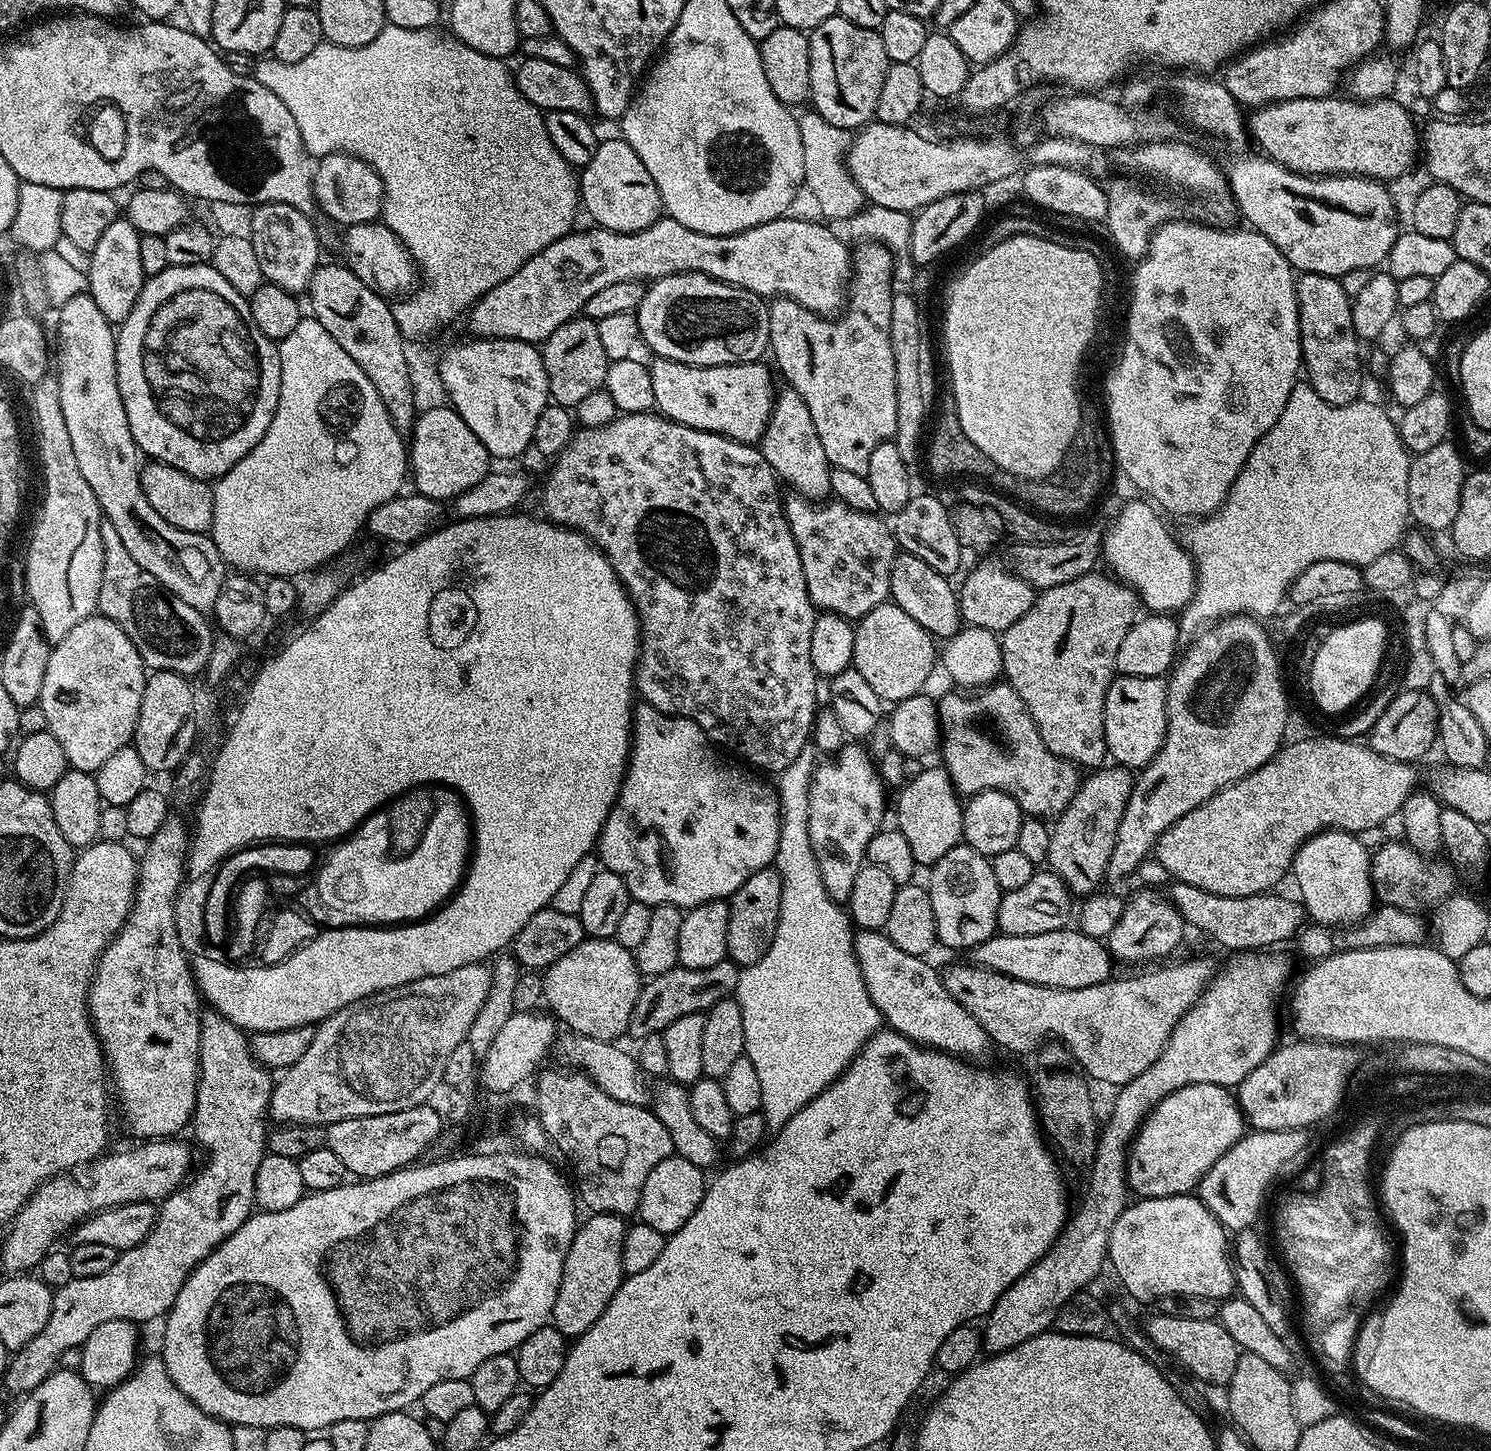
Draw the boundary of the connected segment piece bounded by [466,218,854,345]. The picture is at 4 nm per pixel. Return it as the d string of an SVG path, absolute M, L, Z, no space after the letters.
M671 218L655 220L649 228L641 232L615 232L599 226L591 226L585 232L573 230L567 236L550 242L550 246L534 254L534 258L530 258L517 272L510 274L506 282L498 282L494 290L481 296L467 313L468 328L476 338L524 340L527 344L539 345L550 334L554 334L558 326L581 315L586 302L590 302L590 298L594 298L598 290L606 290L606 286L614 286L614 282L651 282L679 272L701 272L718 282L745 288L765 298L793 300L821 318L835 317L845 307L846 297L850 292L850 281L854 275L853 253L850 248L848 252L849 245L833 229L832 233L827 228L827 223L788 219L771 220L745 232L725 236L695 232Z

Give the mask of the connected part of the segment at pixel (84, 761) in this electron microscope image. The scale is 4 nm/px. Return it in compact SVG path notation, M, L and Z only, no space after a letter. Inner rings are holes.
M93 614L87 616L82 622L78 622L78 626L74 626L74 630L70 630L70 634L66 634L66 638L62 638L62 642L51 645L48 653L48 661L46 662L46 678L42 678L42 694L38 701L40 709L46 713L46 722L48 723L48 731L54 734L54 738L58 738L62 750L66 753L69 769L77 772L95 772L102 766L102 762L106 762L118 750L129 747L133 743L136 735L136 723L138 722L138 710L142 706L142 690L144 689L144 681L146 679L146 669L144 659L138 654L138 650L134 646L134 642L130 642L130 638L122 630L122 626L118 626L110 618Z

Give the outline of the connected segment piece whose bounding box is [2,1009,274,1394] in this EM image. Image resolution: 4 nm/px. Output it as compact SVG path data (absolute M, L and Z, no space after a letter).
M212 1009L201 1013L199 1054L196 1108L192 1111L190 1128L191 1131L196 1131L197 1142L209 1152L204 1169L181 1184L179 1190L164 1197L150 1234L146 1234L146 1238L138 1242L138 1246L119 1253L110 1270L95 1278L68 1278L60 1289L57 1287L53 1291L50 1318L46 1318L46 1326L42 1326L42 1330L38 1330L38 1334L34 1334L34 1338L30 1338L26 1346L11 1353L8 1370L2 1376L10 1391L20 1392L19 1394L34 1391L46 1377L57 1371L62 1354L66 1354L66 1350L79 1348L86 1342L86 1338L90 1338L90 1334L94 1334L94 1330L98 1330L98 1326L102 1326L102 1322L130 1320L140 1326L143 1325L143 1320L167 1317L188 1275L211 1254L217 1244L221 1244L253 1215L256 1208L254 1174L258 1174L258 1166L266 1155L264 1119L267 1121L270 1116L268 1103L274 1087L273 1073L253 1058L244 1030Z

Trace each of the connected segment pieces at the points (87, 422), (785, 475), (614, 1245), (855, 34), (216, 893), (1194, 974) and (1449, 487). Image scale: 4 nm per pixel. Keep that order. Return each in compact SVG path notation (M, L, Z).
M86 292L70 298L59 307L57 314L59 398L82 478L94 491L103 517L114 526L130 558L148 574L153 574L165 591L199 612L211 613L224 584L224 559L209 535L172 526L144 496L138 462L140 451L130 432L118 390L113 325Z
M784 386L777 391L770 422L758 447L766 462L770 462L776 471L777 477L785 485L788 483L795 495L817 502L827 501L832 496L830 474L833 467L826 458L826 450L822 450L822 438L818 438L818 430L814 430L814 418L810 418L810 409L806 407L806 401L802 399L802 394L798 394L798 390Z
M594 1212L589 1220L577 1227L562 1266L562 1282L558 1286L558 1298L554 1298L551 1327L566 1338L581 1336L606 1310L610 1298L625 1278L622 1266L622 1238L626 1227L625 1217L613 1216L611 1212Z
M839 14L826 18L808 32L810 46L811 107L836 127L859 130L876 115L882 78L890 63L875 28L854 26Z
M293 841L264 842L232 853L213 873L212 888L210 888L204 910L205 941L214 946L227 943L226 933L224 933L224 912L227 907L227 897L230 895L231 885L235 884L239 878L253 872L262 874L272 872L274 876L294 876L298 878L311 871L315 853L315 849L311 845Z
M1188 960L1185 964L1170 964L1166 968L1156 966L1153 972L1141 976L1124 976L1121 980L1109 978L1094 986L1081 988L1043 988L1018 978L1010 978L1001 972L983 968L981 964L965 962L943 969L942 979L946 990L954 994L974 1018L986 1030L989 1041L1008 1052L1035 1053L1049 1038L1055 1038L1072 1054L1072 1059L1093 1081L1123 1086L1138 1074L1145 1072L1162 1054L1174 1026L1188 1013L1190 1006L1208 987L1214 975L1214 967L1208 960Z
M1452 442L1439 444L1434 446L1434 450L1419 453L1408 466L1408 515L1421 529L1432 534L1447 533L1454 518L1458 518L1466 467L1465 457L1461 449L1457 448Z

